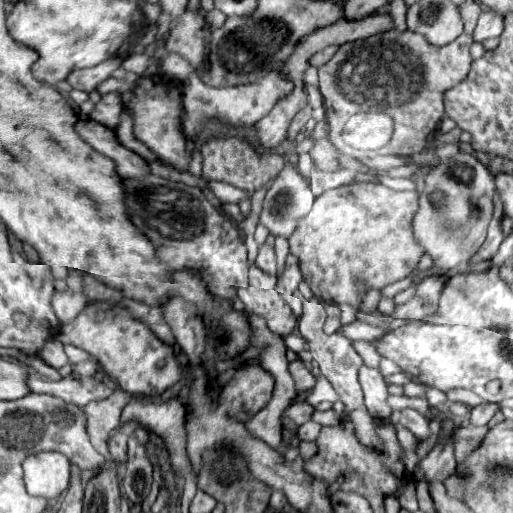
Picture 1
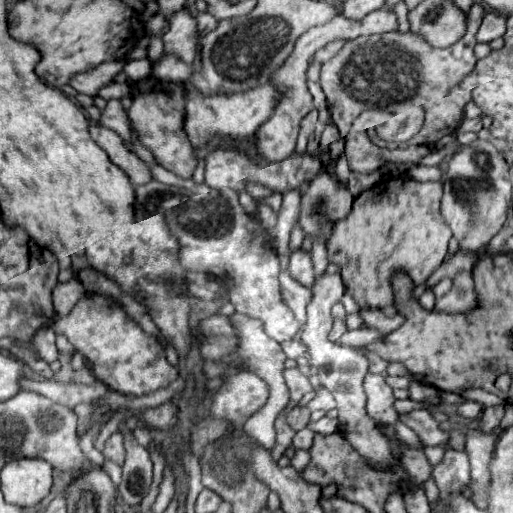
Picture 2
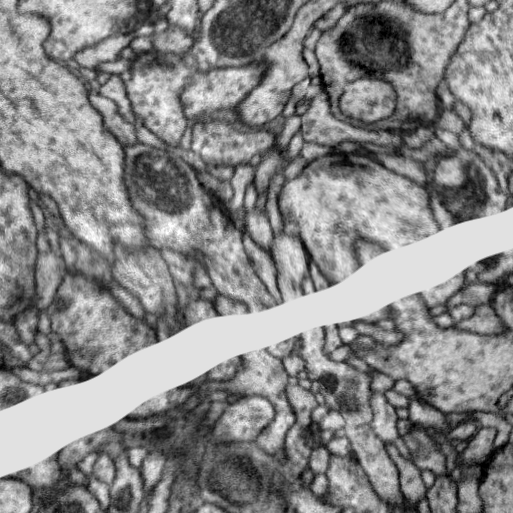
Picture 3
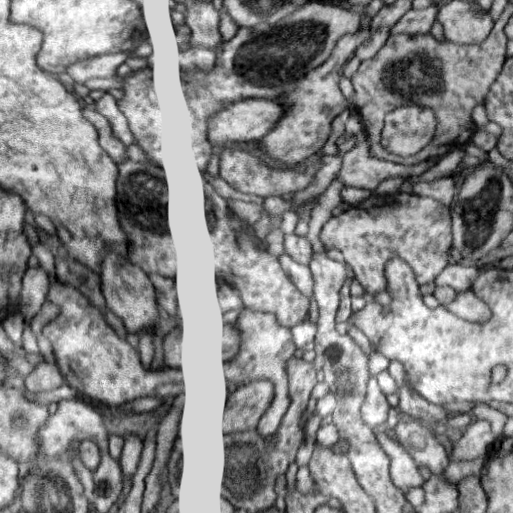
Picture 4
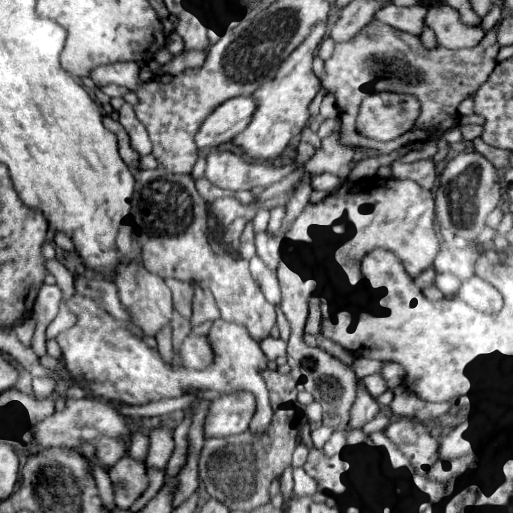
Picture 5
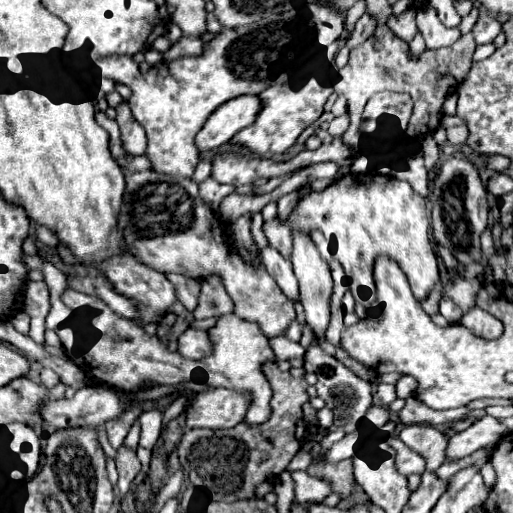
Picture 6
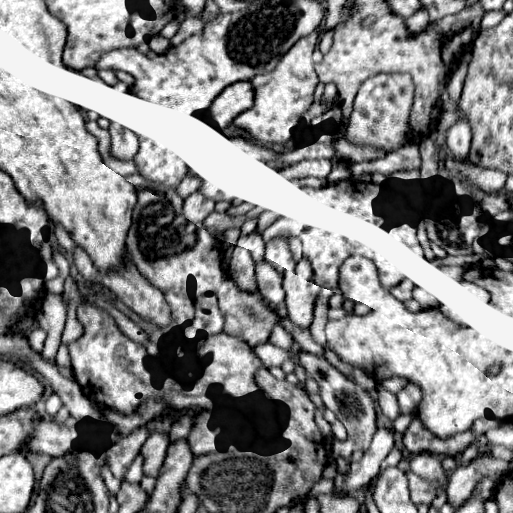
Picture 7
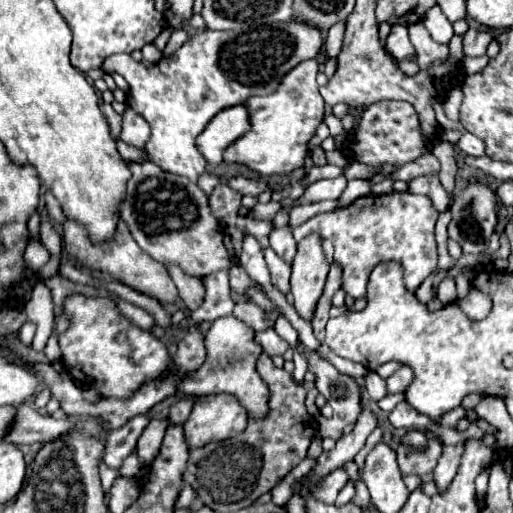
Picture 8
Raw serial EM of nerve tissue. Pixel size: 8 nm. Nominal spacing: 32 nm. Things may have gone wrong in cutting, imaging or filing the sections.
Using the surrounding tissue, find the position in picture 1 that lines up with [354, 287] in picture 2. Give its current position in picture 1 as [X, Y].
[312, 277]

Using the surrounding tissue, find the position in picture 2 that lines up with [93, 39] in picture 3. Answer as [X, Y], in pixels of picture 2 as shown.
[87, 65]

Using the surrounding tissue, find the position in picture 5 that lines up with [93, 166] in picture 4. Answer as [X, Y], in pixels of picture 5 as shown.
[114, 181]

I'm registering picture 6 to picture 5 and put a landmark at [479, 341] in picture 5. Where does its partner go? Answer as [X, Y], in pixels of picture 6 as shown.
[479, 359]

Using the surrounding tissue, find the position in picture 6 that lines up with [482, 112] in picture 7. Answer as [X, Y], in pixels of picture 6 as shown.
[478, 119]

